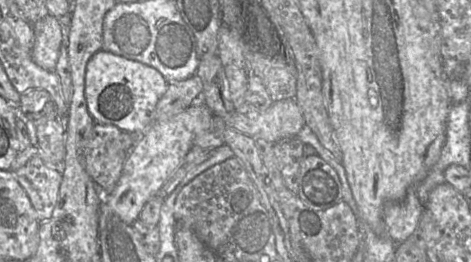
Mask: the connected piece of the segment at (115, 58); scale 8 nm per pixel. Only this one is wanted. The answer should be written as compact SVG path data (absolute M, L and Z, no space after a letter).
M101 49L88 61L84 93L95 122L111 124L132 134L143 133L154 120L154 110L168 82L155 68Z

